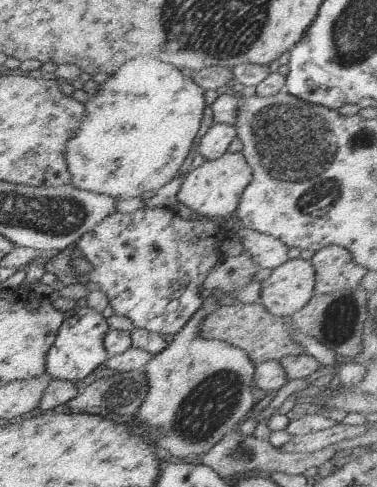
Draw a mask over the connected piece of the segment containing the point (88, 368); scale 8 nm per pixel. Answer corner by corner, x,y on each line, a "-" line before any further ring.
88,306
77,307
69,314
69,318
65,318
59,327
59,334
53,346
47,351
46,372
53,379
76,382
83,380
108,359
104,338
109,331
109,326
107,326
107,318
104,318
101,312

